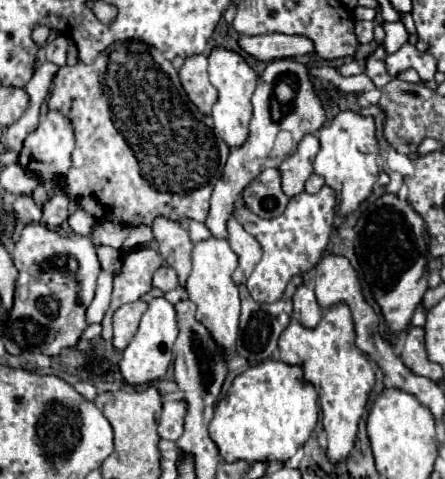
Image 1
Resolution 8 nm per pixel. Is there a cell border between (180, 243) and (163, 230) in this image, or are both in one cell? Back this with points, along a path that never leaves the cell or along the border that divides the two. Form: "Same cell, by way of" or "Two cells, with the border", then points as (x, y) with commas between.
Same cell, by way of (170, 237)

